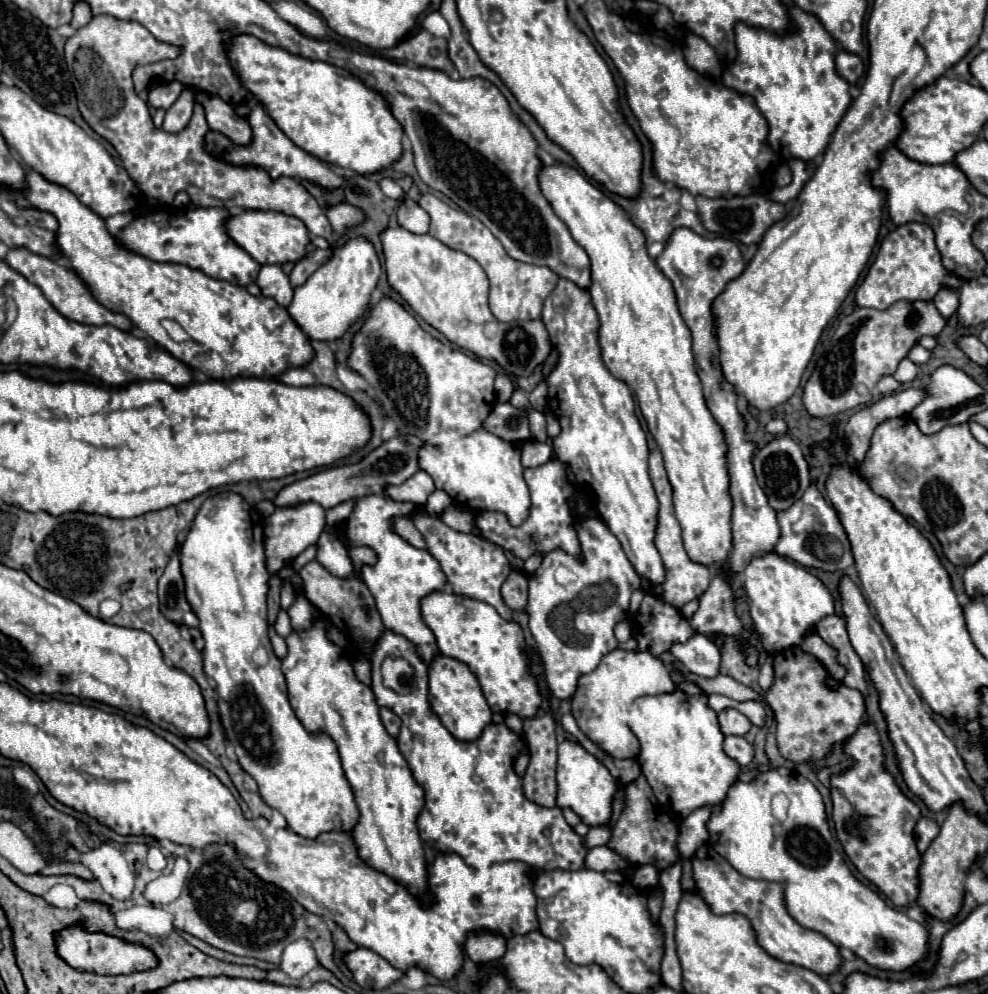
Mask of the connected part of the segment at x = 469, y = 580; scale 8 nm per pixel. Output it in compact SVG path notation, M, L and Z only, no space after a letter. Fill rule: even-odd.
M417 515L417 517L413 517L413 523L421 531L421 535L425 537L427 551L439 561L455 595L485 601L485 603L493 605L503 619L511 619L511 609L501 599L501 585L507 579L507 575L511 573L509 561L507 561L505 551L501 547L497 547L495 543L485 541L481 537L453 531L451 527L447 527L443 521L439 521L435 517Z

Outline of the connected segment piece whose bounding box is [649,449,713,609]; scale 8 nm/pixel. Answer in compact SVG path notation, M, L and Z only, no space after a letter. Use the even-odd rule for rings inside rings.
M655 449L651 451L649 455L649 475L651 475L651 481L653 481L653 487L655 487L655 493L657 493L657 499L659 499L659 527L657 527L657 537L655 537L655 545L663 557L663 563L665 563L665 569L667 569L667 579L663 583L663 591L655 597L659 597L663 603L675 607L675 609L681 609L685 603L697 599L707 587L709 587L709 581L711 581L711 571L705 567L705 565L699 565L699 563L693 563L683 547L683 541L681 541L681 529L679 529L679 521L675 519L675 511L673 511L673 491L671 491L671 485L669 485L669 479L667 479L667 473L665 473L665 467L663 467L663 457L661 457L661 451Z

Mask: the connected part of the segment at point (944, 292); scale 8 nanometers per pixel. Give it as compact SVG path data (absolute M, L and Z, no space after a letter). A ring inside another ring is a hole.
M943 287L943 289L939 289L939 291L937 291L937 295L935 295L935 299L933 299L933 301L935 301L935 305L937 305L939 313L941 313L943 317L949 317L949 311L957 311L959 295L957 295L957 291Z

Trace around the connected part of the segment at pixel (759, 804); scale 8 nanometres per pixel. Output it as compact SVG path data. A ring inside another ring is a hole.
M779 767L779 769L769 769L767 773L759 773L755 781L751 783L743 783L743 781L737 781L731 785L729 793L727 793L727 799L723 801L721 807L717 807L713 813L711 813L711 819L709 819L709 833L711 833L711 847L721 855L725 857L741 875L745 877L753 877L753 879L765 879L765 881L781 881L787 885L787 895L785 895L785 901L787 901L787 909L789 909L789 915L799 923L803 925L805 929L811 929L811 931L817 931L821 935L825 935L831 943L835 943L837 947L847 947L851 949L857 957L865 959L869 965L877 967L877 969L883 969L883 971L905 971L909 967L913 967L917 961L921 961L923 957L927 957L929 953L929 929L917 921L911 921L905 913L897 911L897 909L891 909L885 905L885 901L873 893L869 887L861 885L849 871L849 867L845 865L845 859L843 855L839 853L839 845L837 841L833 839L831 831L829 831L829 823L827 823L827 815L825 815L825 805L823 805L823 799L819 795L819 791L815 789L815 785L805 779L803 775L799 775L797 771L793 769L785 769L785 767Z

